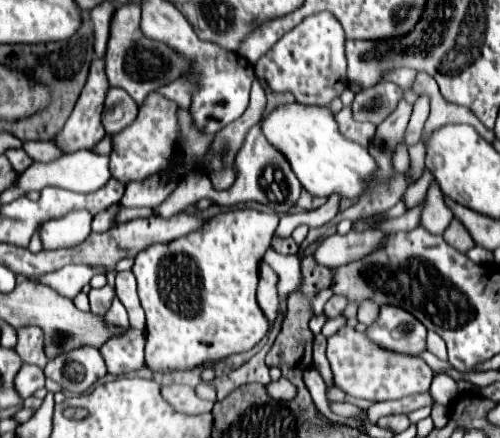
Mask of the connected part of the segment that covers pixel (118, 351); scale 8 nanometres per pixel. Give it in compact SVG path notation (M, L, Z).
M129 328L123 335L110 339L101 347L107 371L111 375L123 375L141 369L145 347L145 333Z

